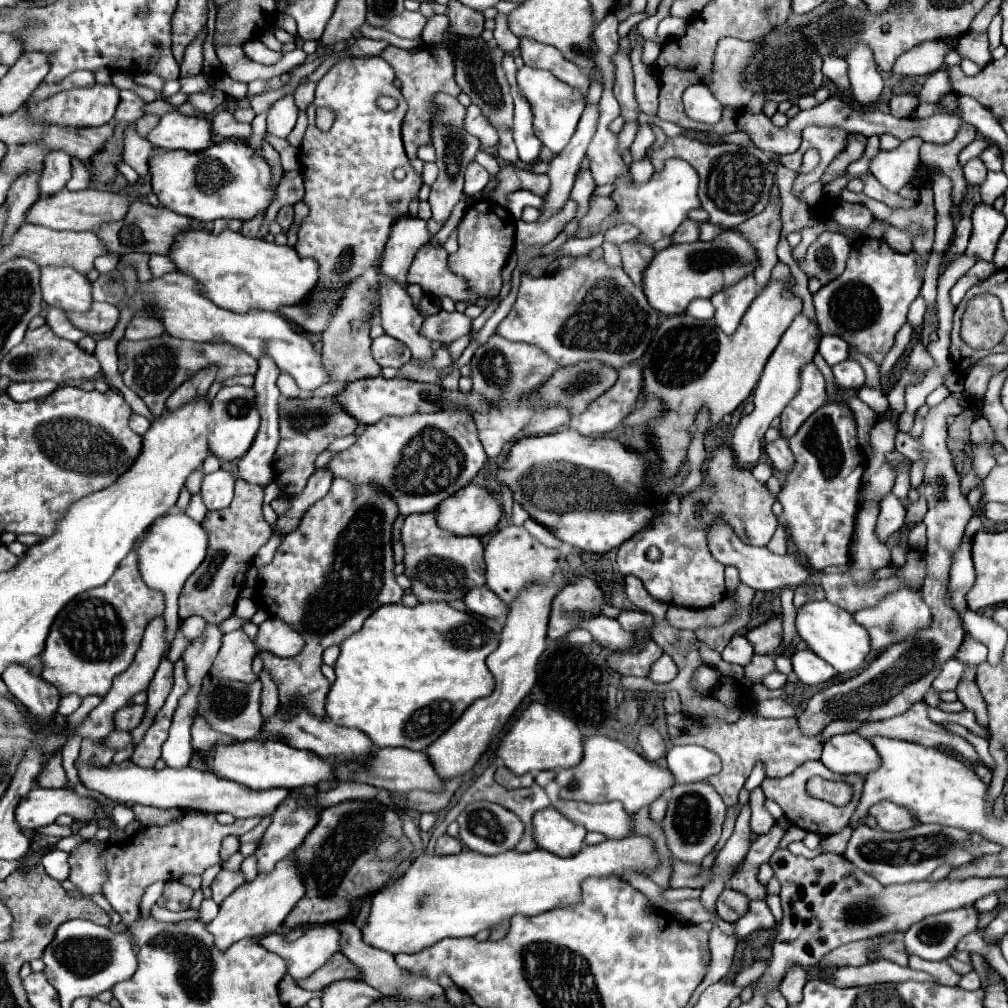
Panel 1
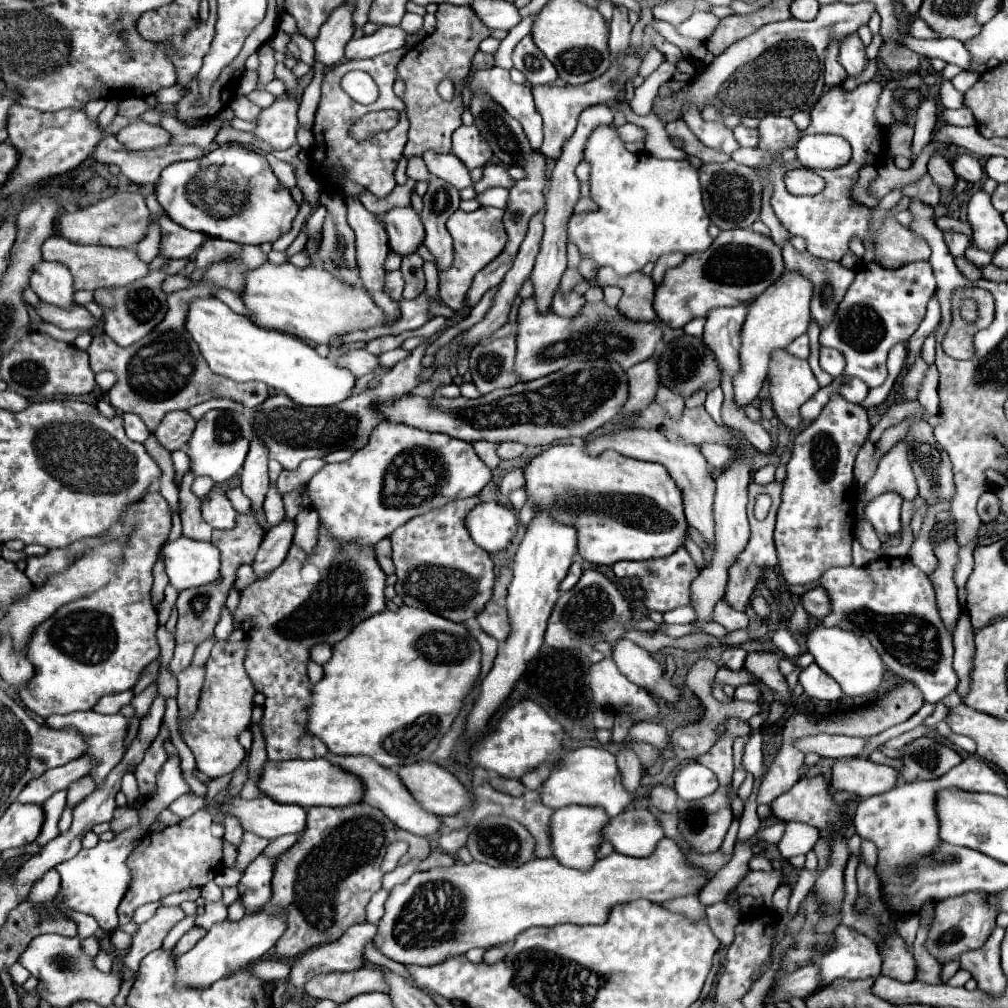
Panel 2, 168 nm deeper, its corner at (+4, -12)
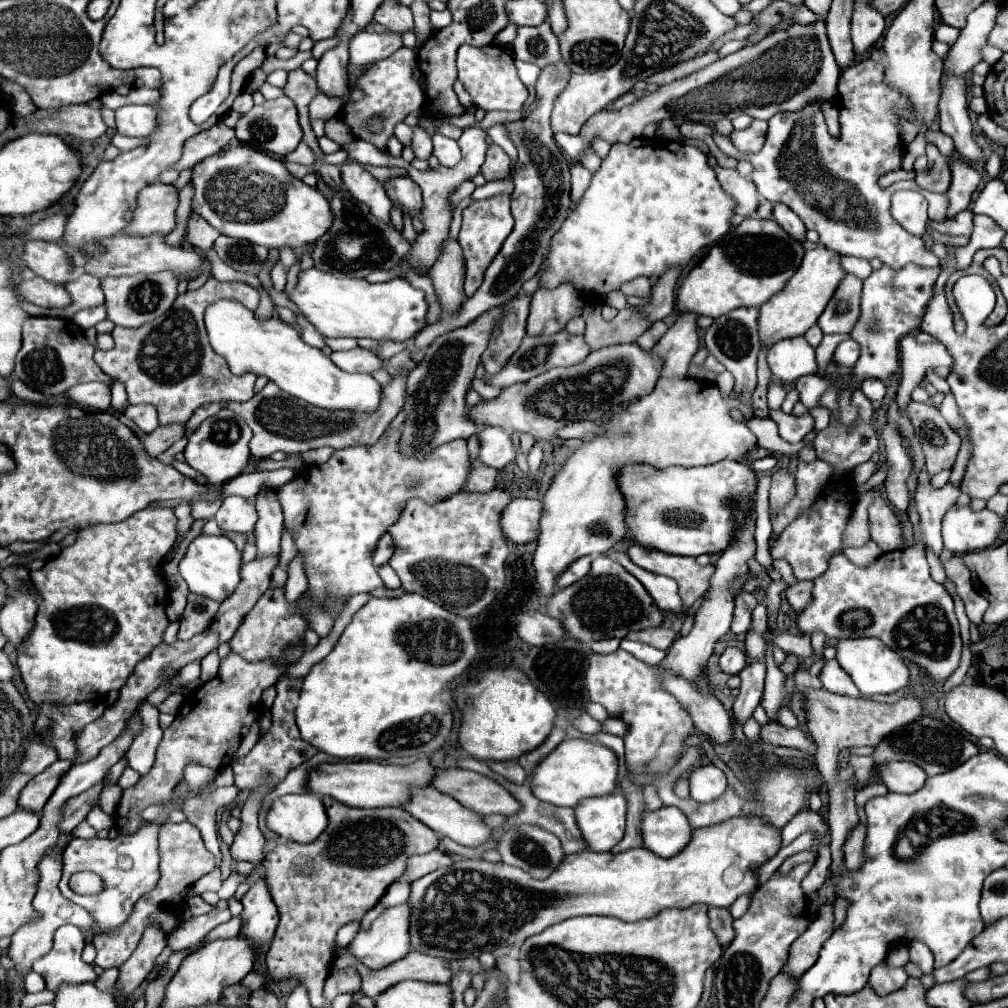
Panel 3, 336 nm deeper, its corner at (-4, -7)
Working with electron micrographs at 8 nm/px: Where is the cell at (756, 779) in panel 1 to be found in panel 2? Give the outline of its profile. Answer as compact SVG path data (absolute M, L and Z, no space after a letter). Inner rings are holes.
M760 729L754 731L754 735L750 737L746 749L744 749L744 759L742 759L742 765L748 773L754 775L754 779L758 779L764 771L762 767L762 761L764 761L764 755L762 755L762 733Z

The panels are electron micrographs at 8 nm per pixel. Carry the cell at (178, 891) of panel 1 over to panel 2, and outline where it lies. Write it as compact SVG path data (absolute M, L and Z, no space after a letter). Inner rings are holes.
M176 905L172 907L160 907L152 919L148 919L146 923L142 923L138 927L138 933L132 939L132 947L128 951L128 955L124 957L124 963L128 969L138 971L138 963L142 957L146 957L148 953L152 953L154 949L162 947L164 937L168 935L168 931L180 921L184 919L184 911Z

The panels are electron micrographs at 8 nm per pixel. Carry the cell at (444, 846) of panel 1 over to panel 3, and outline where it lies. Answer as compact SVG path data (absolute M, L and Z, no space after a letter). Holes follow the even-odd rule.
M432 850L428 854L414 855L408 858L406 872L402 874L400 882L408 882L412 884L414 880L438 870L438 868L446 868L452 864L452 858L440 850Z

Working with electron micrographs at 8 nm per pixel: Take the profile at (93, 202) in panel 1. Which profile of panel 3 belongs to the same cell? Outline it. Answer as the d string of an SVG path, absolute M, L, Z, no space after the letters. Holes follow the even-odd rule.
M152 184L144 188L138 196L138 206L132 218L132 224L126 228L126 234L150 236L152 232L170 234L178 220L178 190L174 184Z

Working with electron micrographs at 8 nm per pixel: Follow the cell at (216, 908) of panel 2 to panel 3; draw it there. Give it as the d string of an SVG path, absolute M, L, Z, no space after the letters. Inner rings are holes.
M214 908L212 912L204 914L204 916L194 916L182 924L178 924L178 928L174 932L170 932L168 936L168 946L172 948L172 952L180 952L186 950L194 944L198 944L212 928L216 928L222 922L228 922L230 910L218 910Z

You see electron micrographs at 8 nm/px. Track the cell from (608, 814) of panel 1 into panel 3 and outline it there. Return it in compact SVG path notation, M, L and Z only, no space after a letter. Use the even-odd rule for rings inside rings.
M664 806L656 812L646 812L642 820L644 846L662 858L672 858L686 848L692 838L692 826L682 810Z

